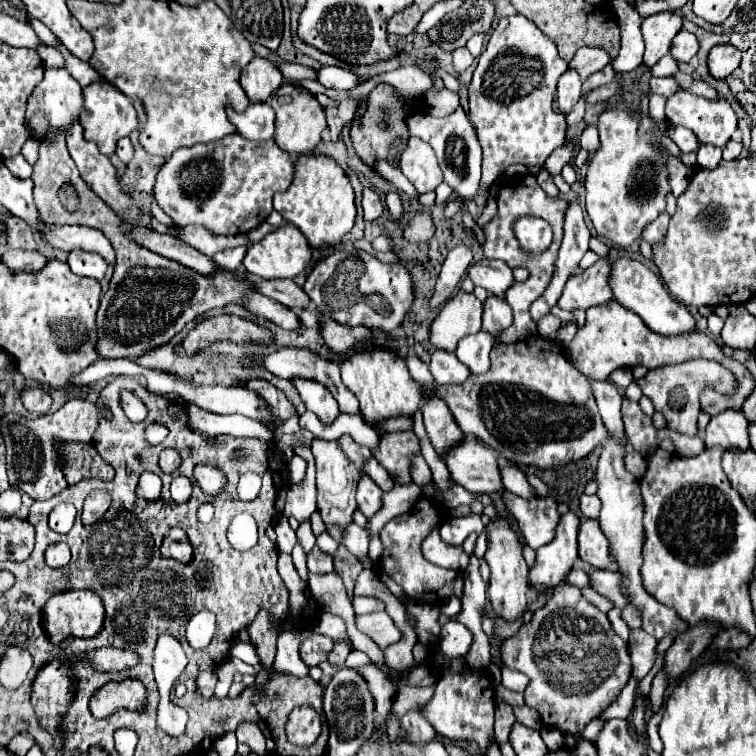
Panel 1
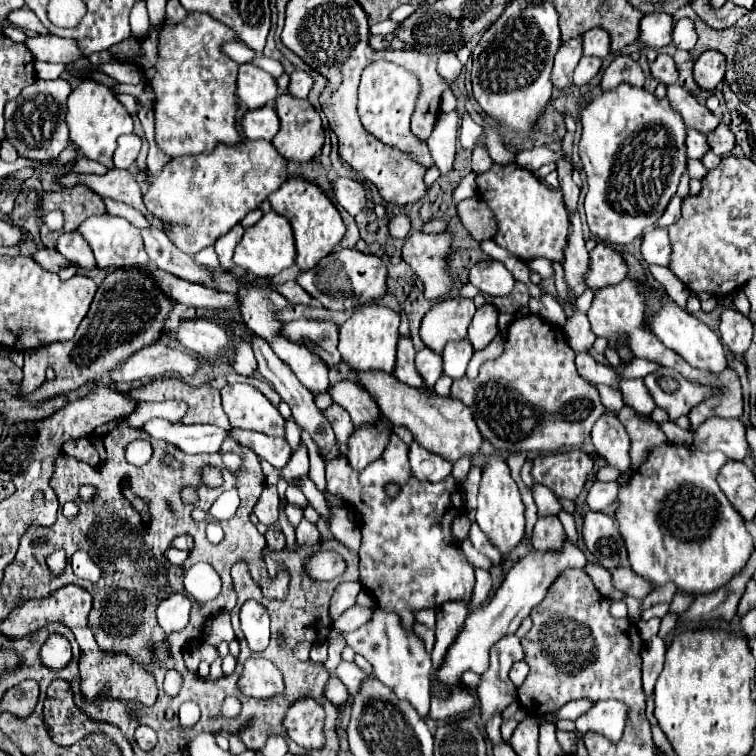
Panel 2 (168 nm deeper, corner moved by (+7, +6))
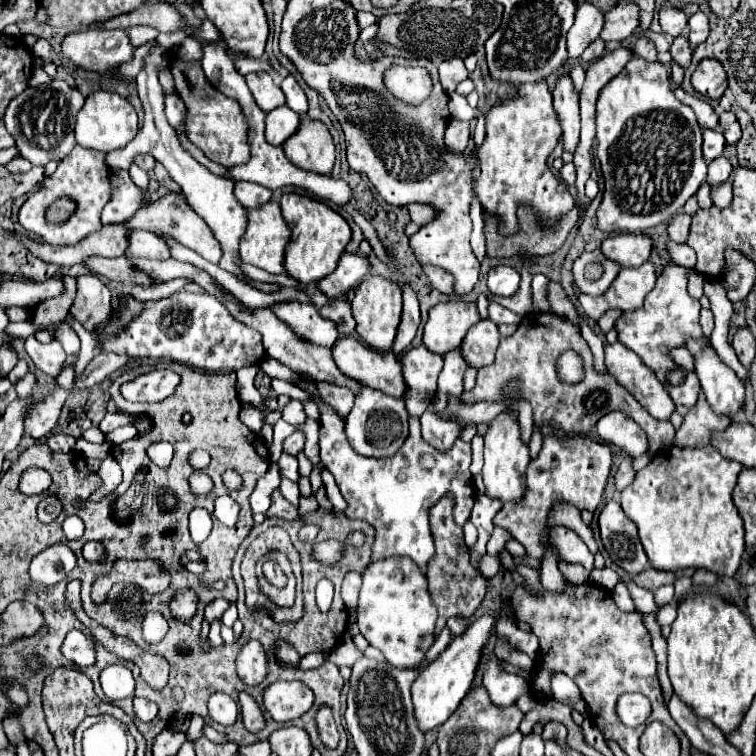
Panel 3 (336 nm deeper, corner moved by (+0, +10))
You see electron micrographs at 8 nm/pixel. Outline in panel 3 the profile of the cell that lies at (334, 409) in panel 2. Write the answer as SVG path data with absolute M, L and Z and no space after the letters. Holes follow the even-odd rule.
M319 382L317 388L319 388L321 398L327 404L331 404L341 416L349 414L349 410L353 408L353 398L355 398L351 388L339 386L339 384L331 384L331 382Z

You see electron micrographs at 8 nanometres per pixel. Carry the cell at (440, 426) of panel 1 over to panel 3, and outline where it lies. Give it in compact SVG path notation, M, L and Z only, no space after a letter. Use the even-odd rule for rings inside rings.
M405 282L403 284L403 314L401 314L401 324L397 328L397 338L393 344L393 352L401 356L405 348L409 348L411 340L415 338L415 332L419 328L419 302L411 286Z

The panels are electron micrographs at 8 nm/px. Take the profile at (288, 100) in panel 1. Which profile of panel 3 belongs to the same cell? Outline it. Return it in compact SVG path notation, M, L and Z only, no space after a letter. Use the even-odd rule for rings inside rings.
M303 120L295 136L283 144L285 156L297 168L317 174L331 174L335 164L335 144L323 122Z

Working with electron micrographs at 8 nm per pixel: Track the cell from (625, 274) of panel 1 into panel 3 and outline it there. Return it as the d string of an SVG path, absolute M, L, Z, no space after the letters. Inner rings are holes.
M709 338L693 340L685 344L695 356L695 372L701 380L703 394L713 412L733 418L745 404L745 386L737 374L721 362L717 352L711 350Z

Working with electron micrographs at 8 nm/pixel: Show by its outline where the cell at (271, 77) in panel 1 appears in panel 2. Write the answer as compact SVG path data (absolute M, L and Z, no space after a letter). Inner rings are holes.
M240 64L238 70L238 98L246 108L260 108L278 96L276 80L254 64Z

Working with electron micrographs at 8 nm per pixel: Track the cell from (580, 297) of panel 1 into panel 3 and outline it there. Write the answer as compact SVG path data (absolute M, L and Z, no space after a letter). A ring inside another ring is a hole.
M643 234L611 236L611 238L605 238L601 244L601 250L607 258L629 268L635 268L647 262L651 248L653 248L653 240Z

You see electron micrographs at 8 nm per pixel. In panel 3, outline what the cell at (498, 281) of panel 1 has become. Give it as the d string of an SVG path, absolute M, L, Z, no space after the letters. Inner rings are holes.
M495 266L487 278L489 292L497 296L513 296L519 288L519 272L511 266Z

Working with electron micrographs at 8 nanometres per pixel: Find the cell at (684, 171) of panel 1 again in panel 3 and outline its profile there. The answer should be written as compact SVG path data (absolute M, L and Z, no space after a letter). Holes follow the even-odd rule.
M706 182L700 186L699 190L695 194L699 208L707 209L713 205L713 201L710 195L710 188Z

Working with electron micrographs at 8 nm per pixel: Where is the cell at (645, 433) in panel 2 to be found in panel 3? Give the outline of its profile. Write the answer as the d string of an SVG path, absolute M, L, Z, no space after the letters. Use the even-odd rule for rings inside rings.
M531 312L517 328L517 332L509 338L501 338L501 344L497 348L497 356L495 362L489 364L487 368L481 368L477 372L477 384L471 392L465 392L461 396L463 402L475 402L475 398L479 400L501 400L503 398L503 384L507 384L511 378L519 378L521 380L521 394L523 398L527 398L533 406L533 420L537 426L543 426L545 422L551 422L557 428L563 428L567 434L587 434L601 416L605 416L611 410L621 410L625 414L629 414L649 436L649 452L657 454L663 448L671 448L673 446L673 438L675 438L675 428L671 426L671 422L663 422L663 420L655 420L633 396L631 392L627 392L623 386L619 386L619 382L611 376L611 374L599 374L593 368L593 354L587 346L587 342L581 338L581 332L575 324L571 324L571 320L563 320L561 316L555 316L551 312ZM563 350L575 350L583 356L585 362L585 380L579 382L577 386L569 386L559 382L557 378L557 368L555 368L555 360L559 358L559 354Z

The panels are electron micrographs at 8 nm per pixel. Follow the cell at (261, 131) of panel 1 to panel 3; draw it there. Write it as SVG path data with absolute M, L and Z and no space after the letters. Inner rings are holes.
M281 106L275 108L267 114L267 128L265 128L265 138L269 144L273 146L281 146L285 144L287 138L291 138L299 126L301 126L301 116L291 112L291 108Z

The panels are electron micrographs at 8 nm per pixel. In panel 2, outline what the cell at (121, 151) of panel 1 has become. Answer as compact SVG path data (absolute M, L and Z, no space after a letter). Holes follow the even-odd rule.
M124 134L118 138L118 148L114 152L116 168L130 168L140 152L140 138L136 134Z

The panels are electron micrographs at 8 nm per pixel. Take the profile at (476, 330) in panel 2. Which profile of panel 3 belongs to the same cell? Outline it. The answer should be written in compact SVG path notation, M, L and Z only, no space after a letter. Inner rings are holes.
M479 320L471 332L467 332L459 352L467 366L479 370L495 360L495 350L499 346L499 330L491 320Z

